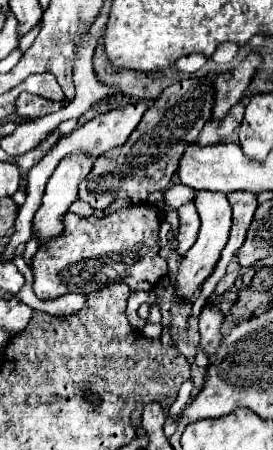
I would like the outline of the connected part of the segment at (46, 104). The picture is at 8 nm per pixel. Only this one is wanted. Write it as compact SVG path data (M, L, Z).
M20 94L18 102L16 102L16 112L22 118L38 118L38 116L46 116L50 112L56 112L60 108L58 102L40 98L40 96L32 96L32 94Z

